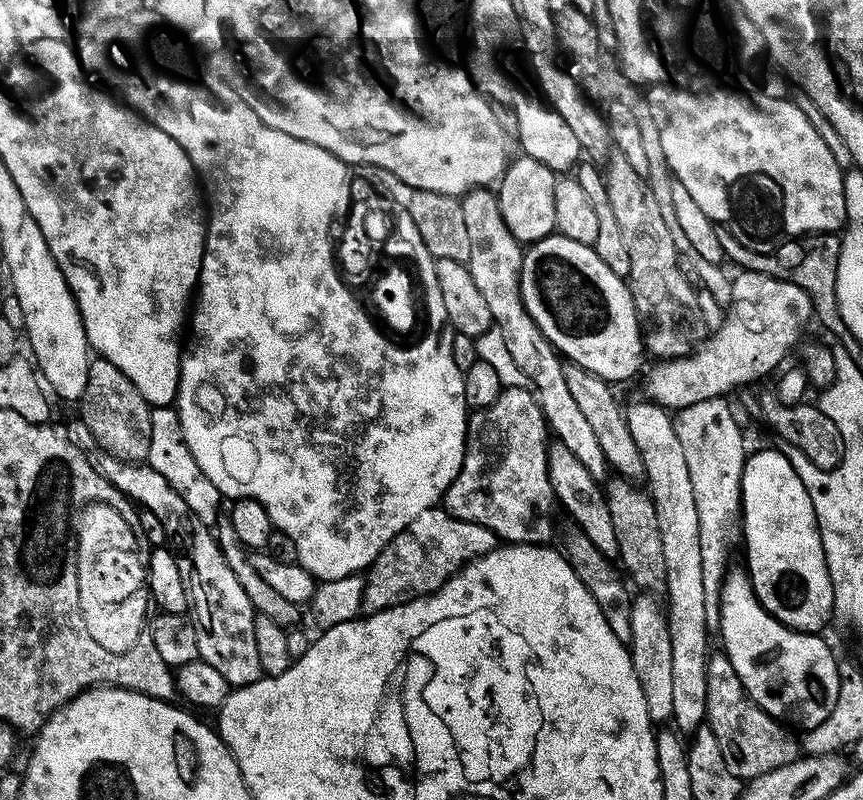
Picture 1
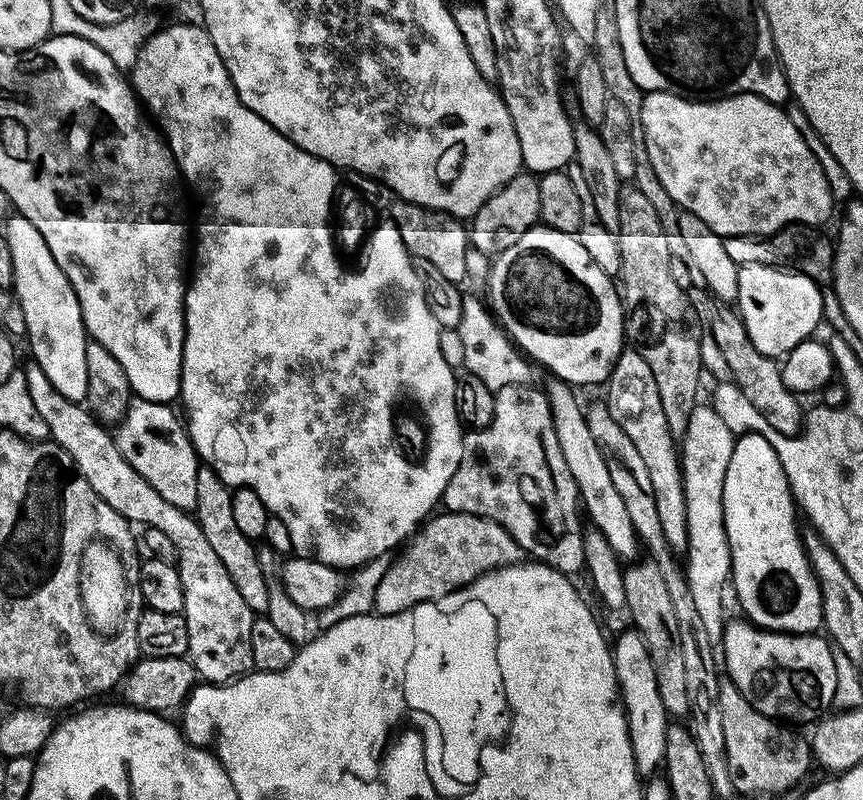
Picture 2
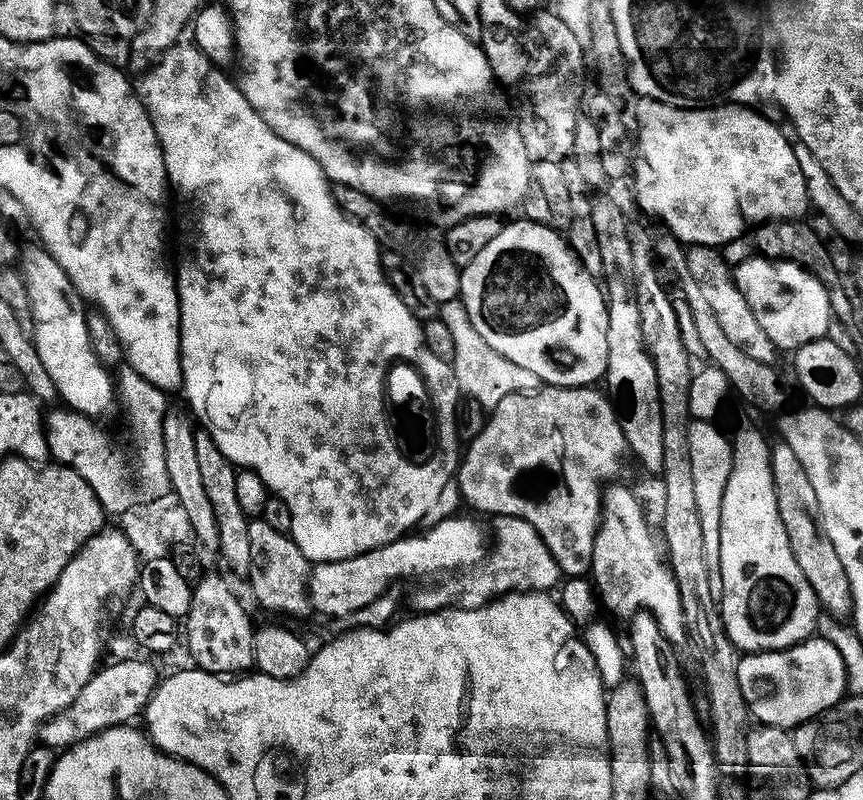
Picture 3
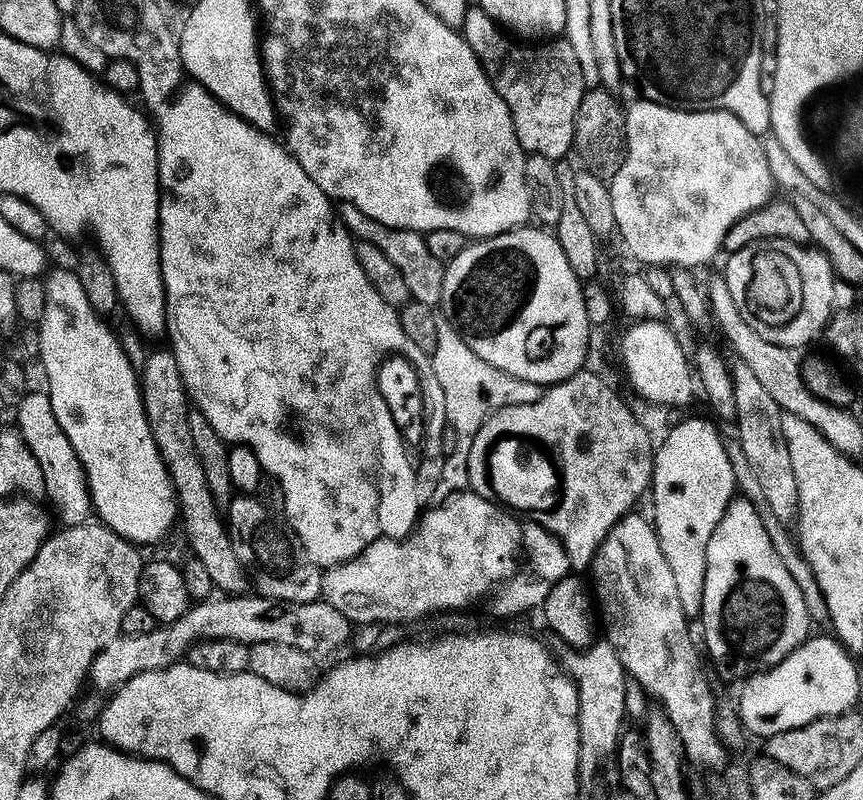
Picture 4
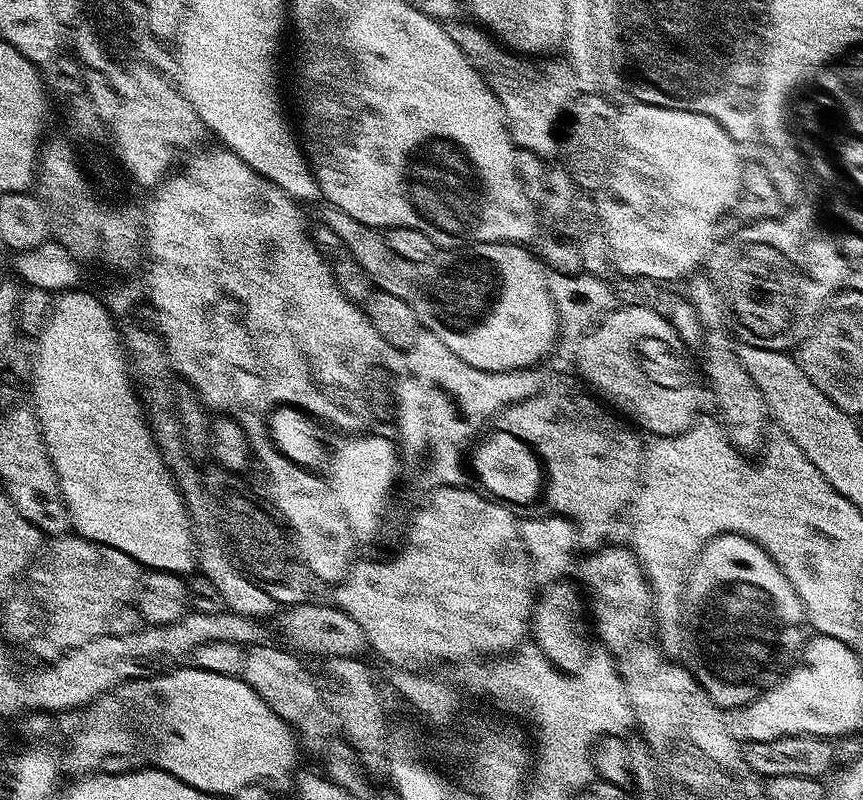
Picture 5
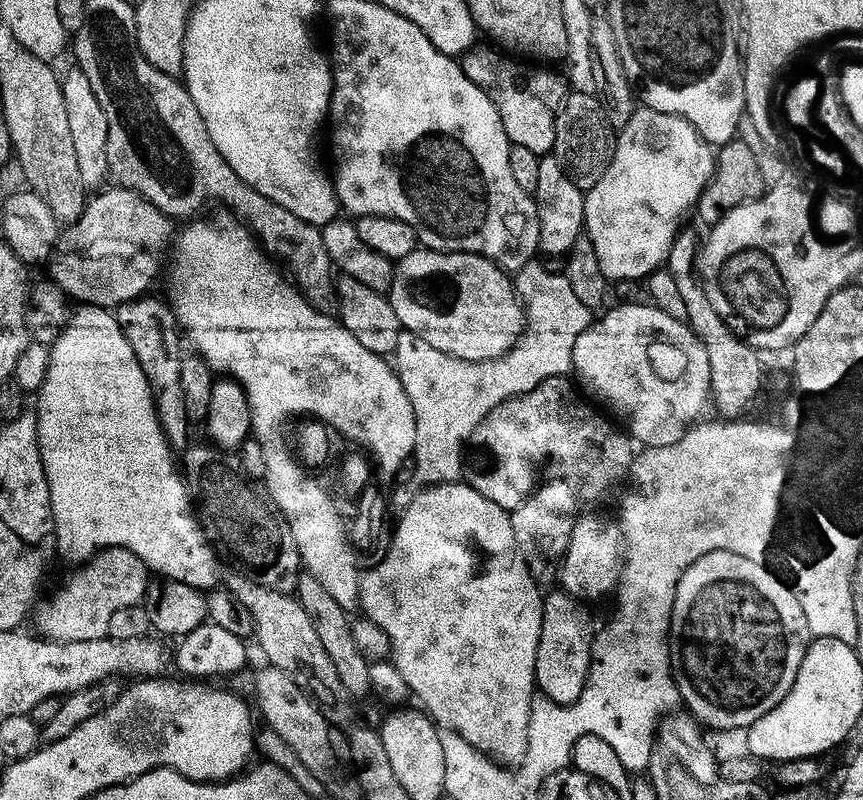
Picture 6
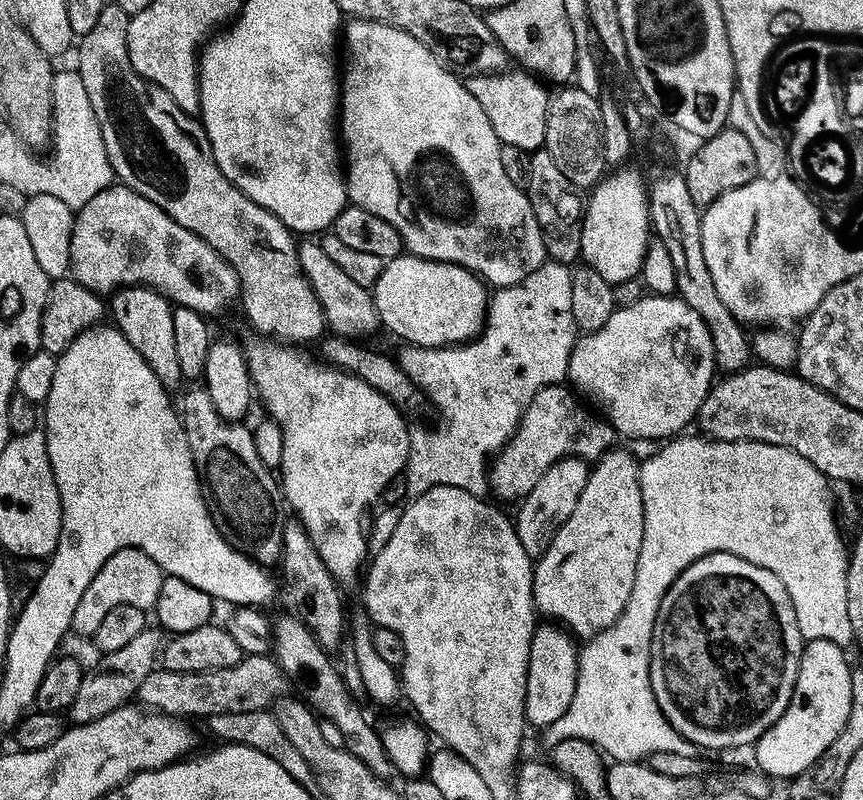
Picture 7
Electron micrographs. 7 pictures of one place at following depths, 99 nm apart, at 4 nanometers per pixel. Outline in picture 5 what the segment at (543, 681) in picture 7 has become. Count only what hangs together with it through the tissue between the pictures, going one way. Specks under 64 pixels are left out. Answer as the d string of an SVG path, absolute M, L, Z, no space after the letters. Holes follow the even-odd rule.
M557 582L547 585L544 593L539 593L532 609L530 632L534 641L545 652L550 660L564 673L580 673L587 663L590 645L588 646L588 632L590 636L590 616L586 611L586 600L581 589L569 582Z

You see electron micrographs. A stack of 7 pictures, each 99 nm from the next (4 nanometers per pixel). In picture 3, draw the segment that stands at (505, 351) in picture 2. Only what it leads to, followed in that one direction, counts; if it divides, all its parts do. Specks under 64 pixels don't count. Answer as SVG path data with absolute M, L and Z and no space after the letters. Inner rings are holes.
M454 299L445 304L439 305L438 316L444 320L446 327L450 330L450 335L454 342L454 354L450 363L454 384L457 384L465 393L469 400L475 400L481 408L491 410L515 392L535 392L541 387L540 379L535 374L530 374L528 370L522 370L515 362L510 362L509 358L498 354L474 330L473 323L470 322L470 314L464 309L464 304L460 299Z

